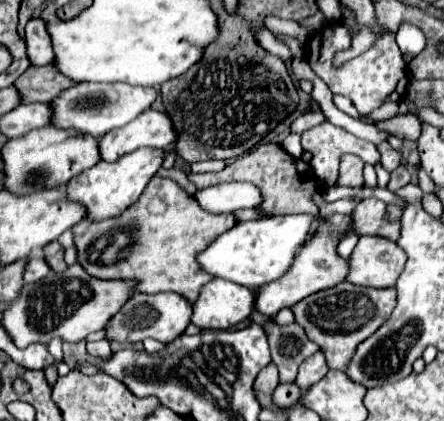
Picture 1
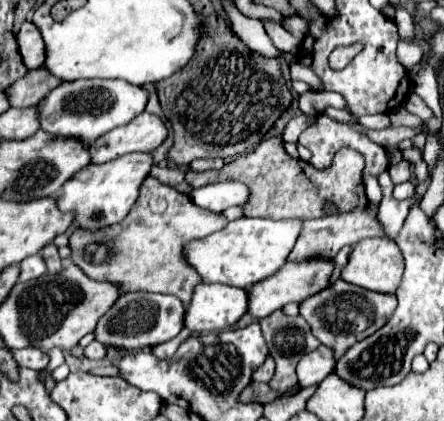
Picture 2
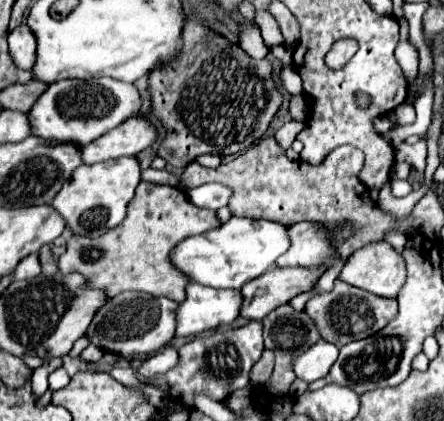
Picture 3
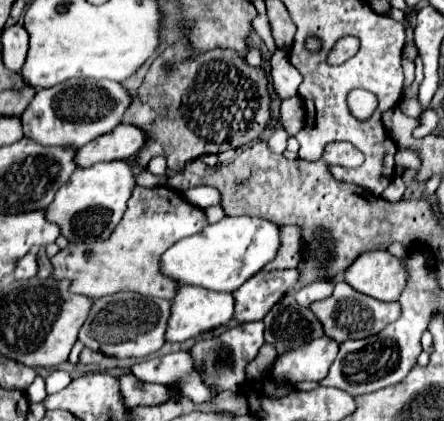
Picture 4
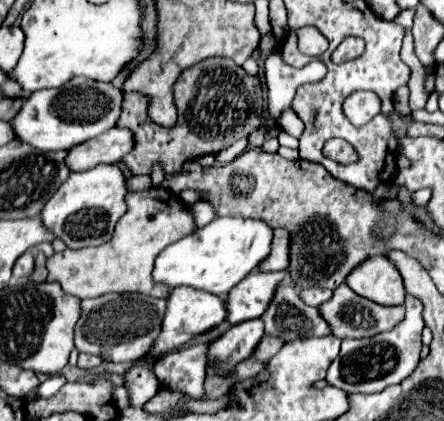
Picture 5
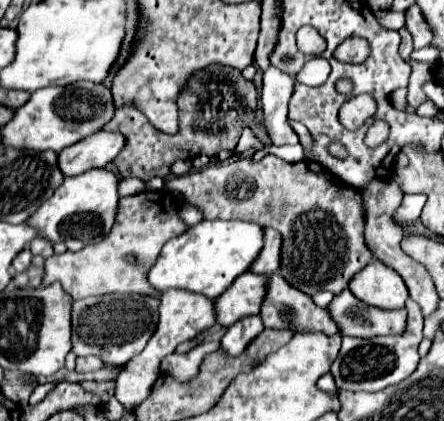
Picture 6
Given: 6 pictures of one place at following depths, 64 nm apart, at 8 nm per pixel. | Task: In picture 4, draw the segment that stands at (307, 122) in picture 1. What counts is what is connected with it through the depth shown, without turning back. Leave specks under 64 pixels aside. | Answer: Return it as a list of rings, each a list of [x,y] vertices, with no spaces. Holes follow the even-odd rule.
[[[280,128],[280,130],[276,130],[276,132],[268,138],[268,148],[270,148],[272,152],[282,152],[282,150],[286,148],[286,140],[288,140],[288,134],[286,134],[284,128]]]

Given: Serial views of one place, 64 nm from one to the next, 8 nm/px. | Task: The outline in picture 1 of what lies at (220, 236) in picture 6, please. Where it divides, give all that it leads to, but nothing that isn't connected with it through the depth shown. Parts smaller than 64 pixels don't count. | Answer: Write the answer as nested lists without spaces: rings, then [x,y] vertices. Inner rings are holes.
[[[290,214],[264,220],[236,222],[228,232],[220,234],[214,244],[208,244],[206,252],[200,252],[196,260],[200,268],[204,268],[210,276],[256,290],[258,286],[280,278],[288,270],[298,246],[306,238],[312,220],[314,216],[308,214]]]

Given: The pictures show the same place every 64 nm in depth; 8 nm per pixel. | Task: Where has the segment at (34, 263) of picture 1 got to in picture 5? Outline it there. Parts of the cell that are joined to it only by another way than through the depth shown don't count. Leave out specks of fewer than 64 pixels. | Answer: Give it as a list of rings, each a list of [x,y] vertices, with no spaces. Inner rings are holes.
[[[28,250],[28,252],[24,252],[16,260],[16,264],[14,264],[14,276],[28,276],[32,272],[32,268],[34,268],[34,254]]]

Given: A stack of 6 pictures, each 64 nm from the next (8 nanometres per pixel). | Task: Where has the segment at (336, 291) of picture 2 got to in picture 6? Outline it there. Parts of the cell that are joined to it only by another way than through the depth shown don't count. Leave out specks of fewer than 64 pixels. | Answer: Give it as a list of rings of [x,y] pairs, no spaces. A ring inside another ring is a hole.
[[[350,290],[340,292],[328,304],[332,318],[338,322],[344,336],[374,338],[400,334],[406,328],[406,310],[380,310],[372,308],[352,296]]]

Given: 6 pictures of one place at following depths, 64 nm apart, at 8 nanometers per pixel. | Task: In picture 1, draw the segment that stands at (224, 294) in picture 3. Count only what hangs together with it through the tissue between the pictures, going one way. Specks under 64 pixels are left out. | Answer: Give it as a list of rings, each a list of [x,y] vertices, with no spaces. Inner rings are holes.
[[[212,280],[192,304],[190,324],[202,330],[226,330],[242,322],[254,310],[254,292],[228,280]]]

